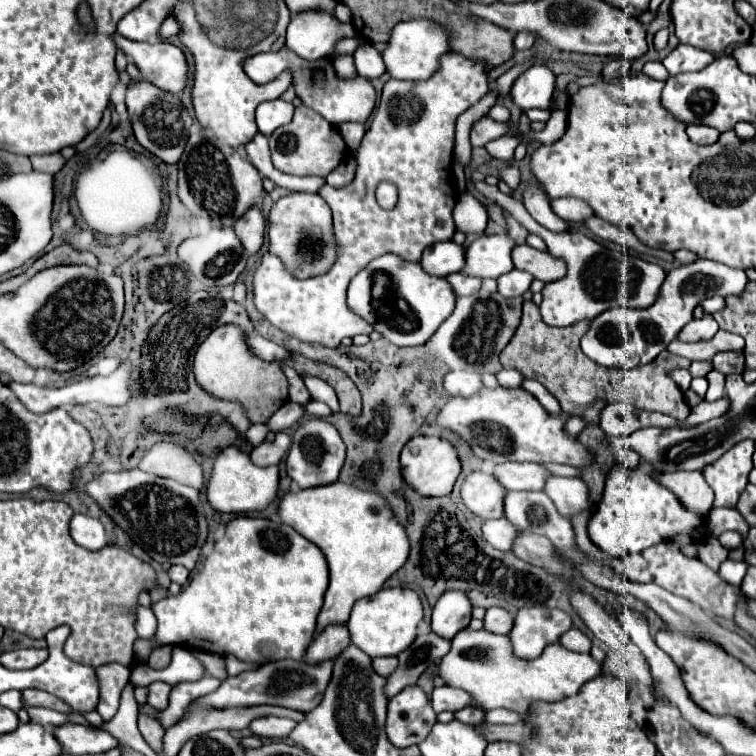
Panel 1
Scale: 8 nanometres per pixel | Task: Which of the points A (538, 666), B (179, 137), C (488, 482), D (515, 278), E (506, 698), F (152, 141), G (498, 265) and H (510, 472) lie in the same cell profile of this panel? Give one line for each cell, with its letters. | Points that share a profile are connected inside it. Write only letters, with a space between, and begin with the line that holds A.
A E
B F
C
D
G
H

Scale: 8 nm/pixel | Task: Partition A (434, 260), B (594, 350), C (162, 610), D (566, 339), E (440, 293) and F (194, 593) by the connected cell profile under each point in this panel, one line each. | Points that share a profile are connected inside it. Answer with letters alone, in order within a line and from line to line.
A
B
C F
D
E

